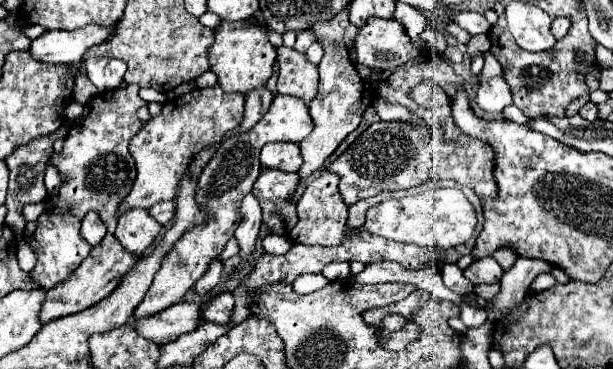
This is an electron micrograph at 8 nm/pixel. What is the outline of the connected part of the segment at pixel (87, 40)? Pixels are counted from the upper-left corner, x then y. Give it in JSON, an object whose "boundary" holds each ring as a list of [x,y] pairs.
{"boundary":[[[89,24],[87,28],[79,28],[73,32],[51,30],[35,38],[29,50],[37,60],[45,60],[51,64],[79,64],[87,48],[107,42],[115,34],[115,28],[117,26],[107,28],[101,24]]]}

